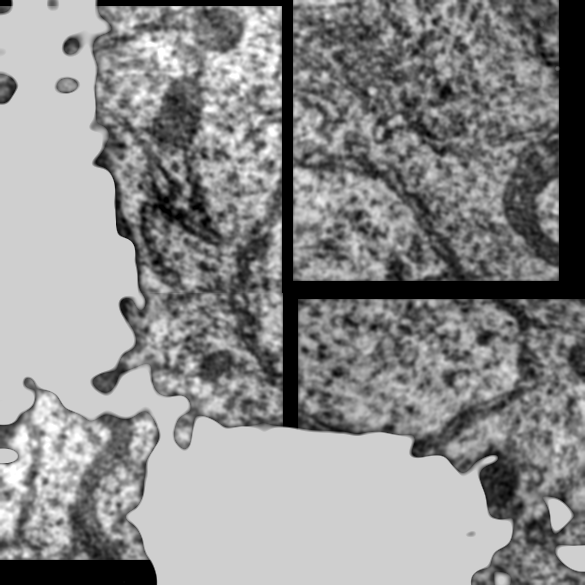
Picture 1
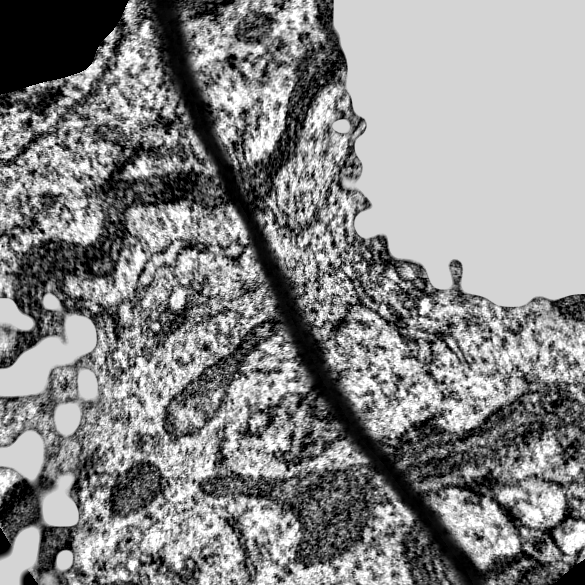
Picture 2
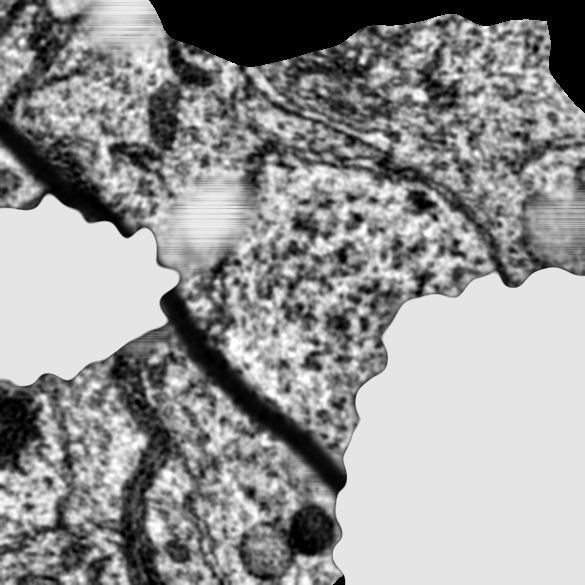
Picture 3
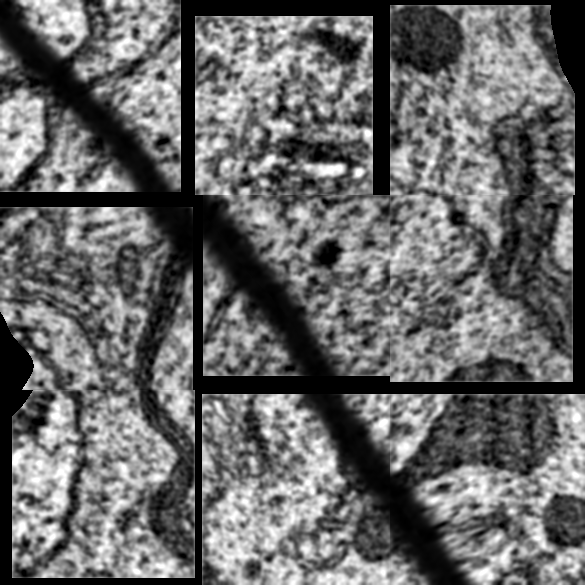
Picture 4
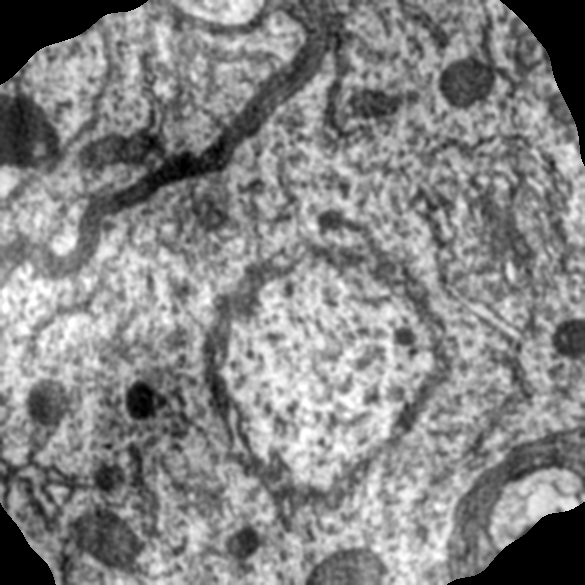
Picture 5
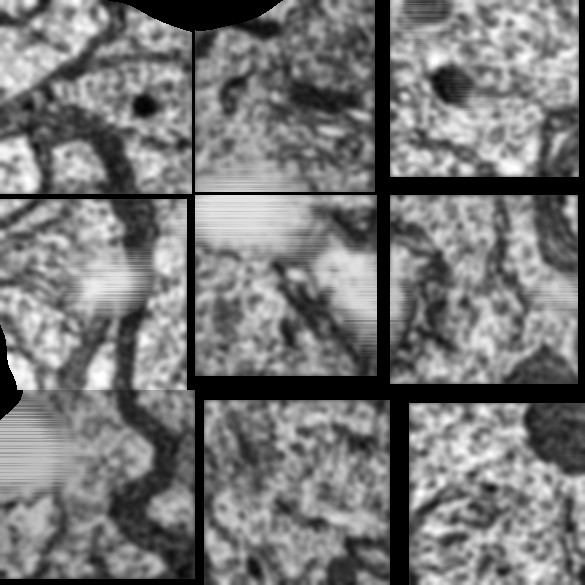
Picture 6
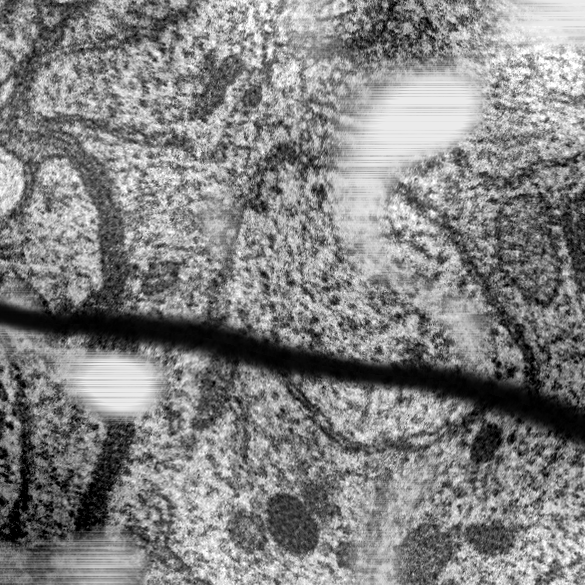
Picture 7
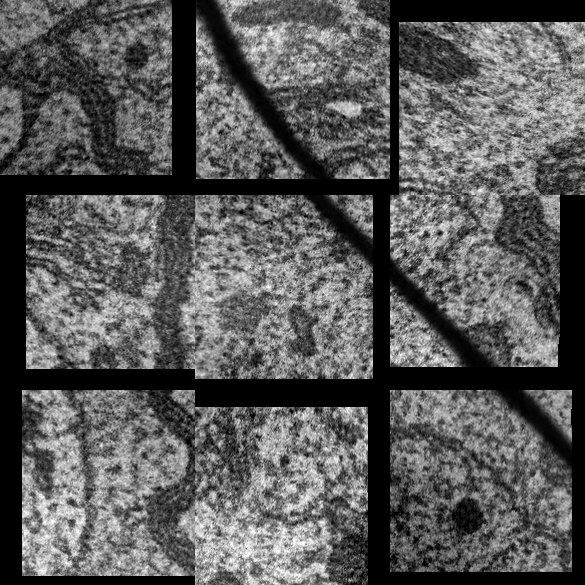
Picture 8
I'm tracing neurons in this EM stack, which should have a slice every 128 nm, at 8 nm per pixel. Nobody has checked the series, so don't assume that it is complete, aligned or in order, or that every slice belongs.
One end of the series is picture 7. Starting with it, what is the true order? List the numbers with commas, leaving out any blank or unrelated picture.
7, 3, 1, 5, 6, 8, 4, 2

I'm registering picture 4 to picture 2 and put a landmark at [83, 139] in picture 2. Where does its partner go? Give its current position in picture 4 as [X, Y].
[103, 402]

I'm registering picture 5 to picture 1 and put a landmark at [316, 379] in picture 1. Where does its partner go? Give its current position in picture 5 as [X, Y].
[231, 335]

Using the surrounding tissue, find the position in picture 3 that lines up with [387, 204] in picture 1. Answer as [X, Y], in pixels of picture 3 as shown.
[415, 222]

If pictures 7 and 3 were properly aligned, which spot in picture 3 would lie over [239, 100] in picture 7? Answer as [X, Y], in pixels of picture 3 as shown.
[204, 79]

